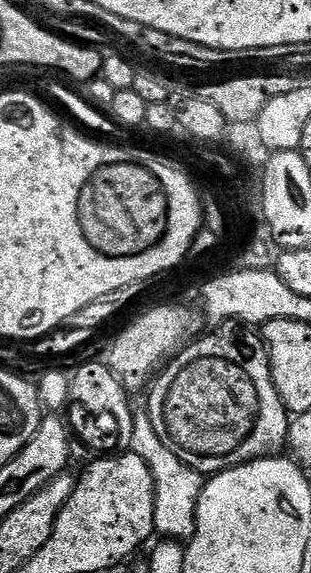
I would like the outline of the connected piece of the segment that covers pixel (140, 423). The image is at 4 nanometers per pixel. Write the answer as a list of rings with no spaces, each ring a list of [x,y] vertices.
[[[133,402],[132,416],[134,417],[134,433],[130,444],[131,454],[142,457],[142,461],[146,461],[146,465],[154,477],[154,493],[156,494],[154,497],[155,534],[164,539],[187,541],[196,531],[196,510],[206,482],[205,476],[190,465],[183,463],[166,446],[164,439],[158,437],[152,424],[147,402]]]

